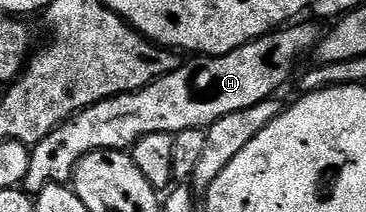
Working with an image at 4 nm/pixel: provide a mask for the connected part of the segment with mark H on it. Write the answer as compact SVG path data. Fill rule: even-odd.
M299 24L280 27L221 57L203 55L198 59L188 60L191 61L188 65L187 62L180 64L177 71L159 77L146 89L139 89L136 93L122 93L116 97L98 101L95 105L84 109L74 119L66 121L64 125L58 125L48 137L41 139L41 143L37 143L31 149L31 162L25 182L26 192L38 195L45 187L70 182L75 176L75 168L80 159L98 149L127 151L145 135L157 135L158 133L174 135L186 129L206 129L217 119L221 119L233 111L245 111L245 107L253 107L253 103L261 103L265 99L275 97L278 89L290 79L291 72L295 69L295 60L306 49L314 50L321 36L318 24L315 24L316 26Z

